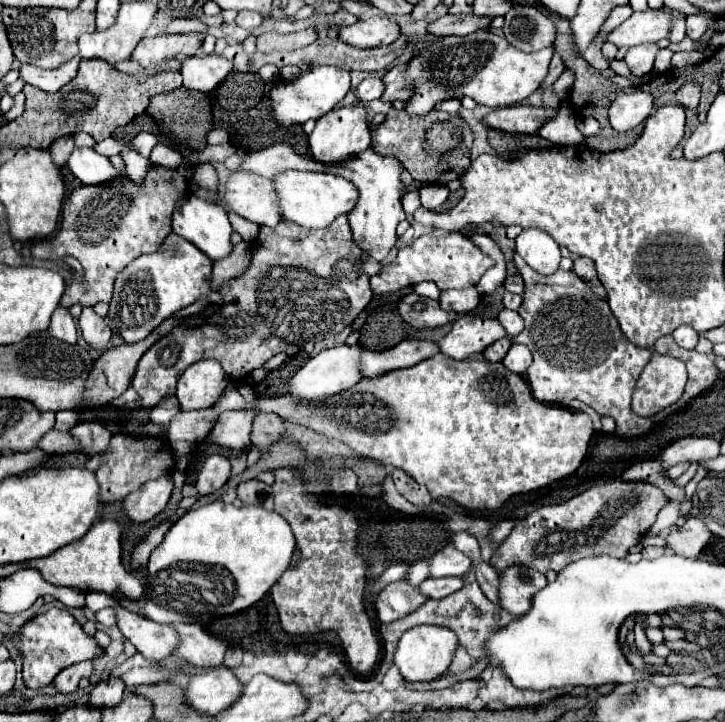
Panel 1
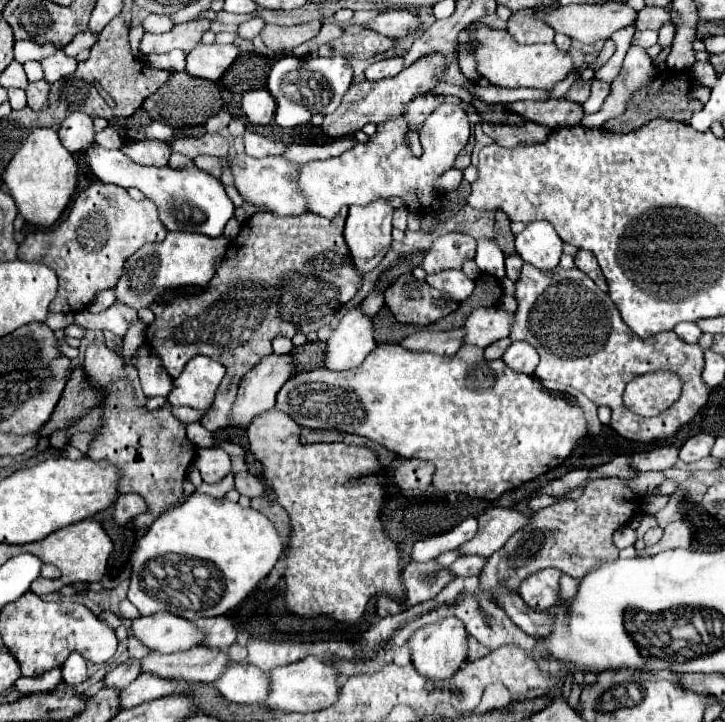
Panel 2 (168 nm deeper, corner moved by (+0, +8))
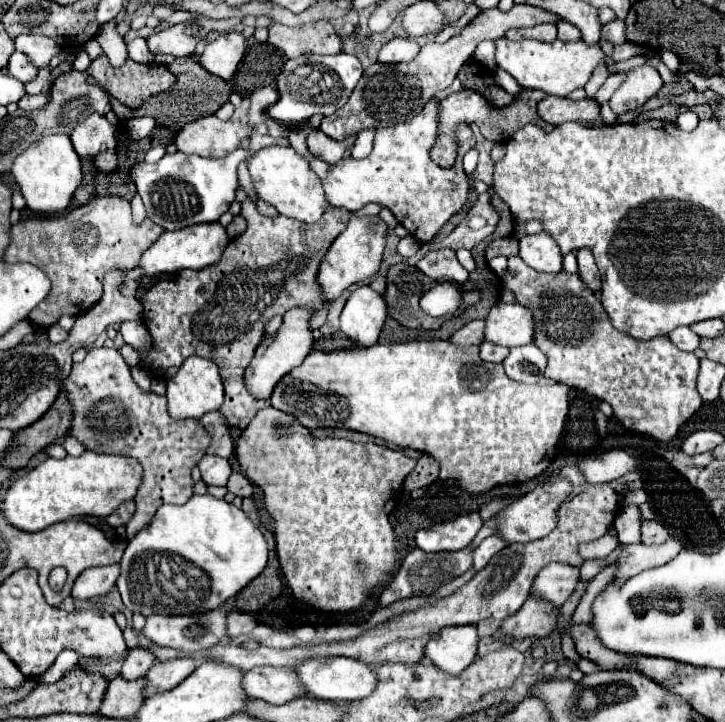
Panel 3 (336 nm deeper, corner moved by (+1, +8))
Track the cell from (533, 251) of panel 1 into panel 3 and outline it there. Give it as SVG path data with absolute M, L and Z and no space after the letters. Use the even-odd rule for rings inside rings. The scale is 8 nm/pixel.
M540 231L536 235L524 235L520 239L520 257L526 265L536 271L558 273L562 271L562 253L548 231Z

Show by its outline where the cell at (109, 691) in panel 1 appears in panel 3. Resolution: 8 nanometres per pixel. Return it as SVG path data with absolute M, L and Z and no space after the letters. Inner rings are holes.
M130 649L128 657L124 659L120 677L124 677L126 681L140 679L140 677L144 677L148 673L148 669L154 663L156 663L156 657L150 651L146 651L146 649Z

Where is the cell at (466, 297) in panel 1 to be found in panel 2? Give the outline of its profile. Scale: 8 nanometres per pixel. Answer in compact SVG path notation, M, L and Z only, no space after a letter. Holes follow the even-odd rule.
M451 269L451 271L427 275L425 281L453 301L463 301L473 291L473 281L461 269Z

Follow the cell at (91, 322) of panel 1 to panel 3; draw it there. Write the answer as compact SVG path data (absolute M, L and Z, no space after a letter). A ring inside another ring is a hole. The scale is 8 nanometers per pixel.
M92 347L82 363L72 365L72 373L64 381L64 391L68 393L68 399L74 405L74 419L72 419L72 435L86 445L86 449L96 453L110 453L110 455L124 455L134 457L144 467L144 477L138 487L138 493L134 497L136 501L136 513L126 525L126 537L132 539L138 531L146 529L164 503L184 505L192 497L192 469L198 465L200 457L206 453L206 447L210 445L210 435L204 431L204 427L196 419L172 419L166 409L166 397L156 393L144 393L132 379L130 367L122 359L122 355L116 349L110 347Z

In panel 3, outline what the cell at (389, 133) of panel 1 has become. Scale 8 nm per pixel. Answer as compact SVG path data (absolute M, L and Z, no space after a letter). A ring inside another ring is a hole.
M464 89L464 91L460 91L460 93L452 93L452 95L440 99L440 105L438 105L438 131L440 131L440 133L438 133L436 143L432 145L430 157L436 159L436 163L438 163L440 167L450 167L450 165L454 164L457 156L457 144L452 145L452 143L454 143L454 137L456 137L456 127L458 127L460 123L466 123L466 125L476 123L476 125L480 127L482 135L484 135L486 139L494 141L494 143L504 143L504 141L508 141L508 137L512 137L512 133L516 133L520 127L524 127L524 125L528 125L528 123L538 125L540 129L544 129L546 133L550 133L554 127L552 127L550 123L542 121L542 119L538 117L538 113L536 113L536 105L538 105L538 101L544 99L544 97L546 97L546 95L544 95L542 91L522 91L520 95L516 95L514 103L508 105L508 107L504 107L504 109L490 107L482 95L478 95L476 91L468 91L468 89Z

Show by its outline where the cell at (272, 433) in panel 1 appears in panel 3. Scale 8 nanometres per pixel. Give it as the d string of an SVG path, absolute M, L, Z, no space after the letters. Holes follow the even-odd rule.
M264 407L256 413L256 417L250 421L250 425L244 429L238 445L236 445L236 455L238 455L238 463L244 469L244 473L248 475L248 479L252 483L256 483L262 491L264 491L264 503L268 513L272 515L272 519L276 521L276 529L274 529L274 539L276 539L276 553L278 553L278 561L280 567L284 571L284 577L292 589L292 595L306 603L312 605L320 611L338 611L338 613L346 613L352 609L358 609L370 595L370 591L378 585L388 585L390 579L394 577L396 569L398 569L398 561L396 561L396 537L394 537L394 529L388 521L390 511L394 509L400 493L402 493L402 483L404 477L414 469L416 461L406 457L402 451L392 451L388 447L376 445L376 443L352 443L346 439L316 439L310 435L308 429L304 429L304 425L300 425L300 421L296 421L292 415L278 411L274 407Z

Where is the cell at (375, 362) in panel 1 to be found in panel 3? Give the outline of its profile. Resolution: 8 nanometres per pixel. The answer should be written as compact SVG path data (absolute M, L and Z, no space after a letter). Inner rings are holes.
M476 319L466 323L462 329L458 329L452 337L450 343L456 347L468 347L468 345L480 345L482 343L482 333L484 333L484 321Z

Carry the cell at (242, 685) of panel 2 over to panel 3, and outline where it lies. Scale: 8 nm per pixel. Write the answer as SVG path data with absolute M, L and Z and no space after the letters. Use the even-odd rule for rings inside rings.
M256 667L244 673L242 689L252 699L264 699L272 705L282 705L300 697L296 689L296 677L284 667Z

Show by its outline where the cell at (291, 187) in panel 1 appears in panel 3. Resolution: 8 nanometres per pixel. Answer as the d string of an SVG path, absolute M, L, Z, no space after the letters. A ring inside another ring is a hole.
M432 99L412 121L392 127L378 127L374 149L368 157L344 157L342 161L330 165L326 177L322 179L328 205L358 211L366 203L380 203L394 213L394 217L408 229L412 237L422 243L430 241L442 229L442 225L466 203L468 177L462 171L462 157L474 147L472 129L468 125L460 125L454 165L450 169L442 169L430 159L428 153L438 133L436 105L438 99Z

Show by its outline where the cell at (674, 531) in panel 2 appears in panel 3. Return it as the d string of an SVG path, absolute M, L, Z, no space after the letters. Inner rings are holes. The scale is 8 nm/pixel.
M670 537L666 543L662 545L626 545L624 551L618 557L620 569L616 573L616 577L620 577L620 581L624 581L624 577L632 577L648 567L656 567L662 563L668 563L672 557L676 557L682 551L682 543L676 537Z

